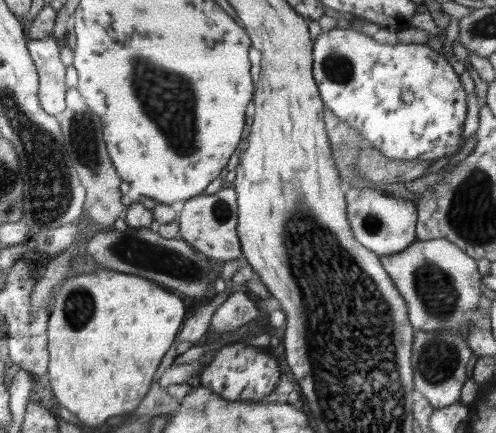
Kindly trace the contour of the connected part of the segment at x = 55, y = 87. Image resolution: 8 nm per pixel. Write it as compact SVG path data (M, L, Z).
M52 38L27 40L27 49L38 71L40 104L49 115L57 118L65 111L68 90L65 84L66 66L59 59L60 46Z

